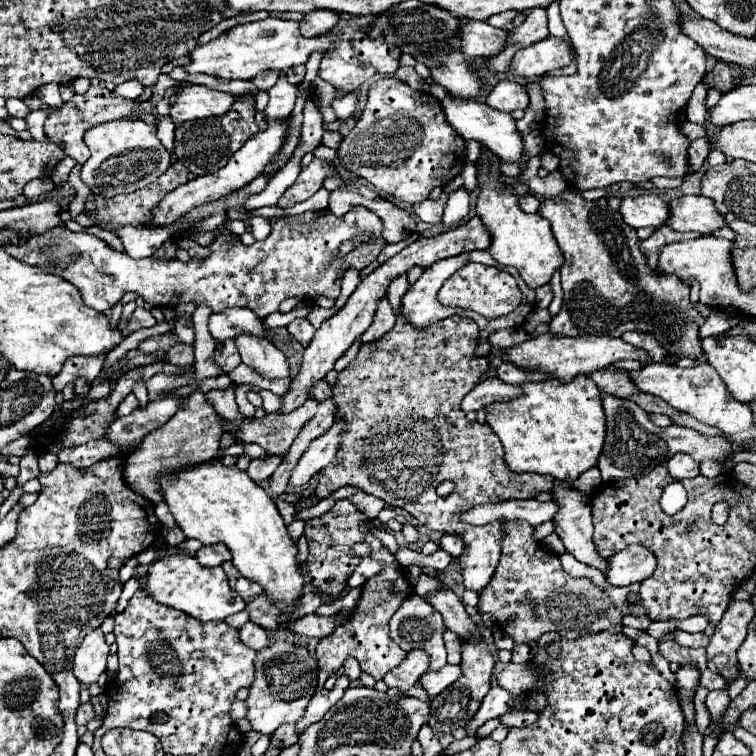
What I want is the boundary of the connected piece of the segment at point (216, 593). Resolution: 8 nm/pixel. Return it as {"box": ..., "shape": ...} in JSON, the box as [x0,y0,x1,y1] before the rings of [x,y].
{"box":[144,554,246,622],"shape":[[[172,554],[152,562],[148,568],[148,584],[144,590],[156,602],[174,606],[176,610],[182,610],[202,622],[224,620],[226,616],[240,612],[246,606],[246,602],[236,594],[236,590],[230,588],[228,578],[220,566],[204,568],[198,564],[194,556],[186,556],[186,554]]]}

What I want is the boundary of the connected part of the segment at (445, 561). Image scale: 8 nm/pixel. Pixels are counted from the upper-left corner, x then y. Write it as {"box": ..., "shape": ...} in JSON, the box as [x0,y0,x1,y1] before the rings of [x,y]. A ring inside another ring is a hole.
{"box":[428,548,452,570],"shape":[[[438,548],[434,554],[428,556],[428,566],[434,570],[444,570],[450,564],[450,560],[452,560],[452,556],[448,552],[444,552],[442,548]]]}

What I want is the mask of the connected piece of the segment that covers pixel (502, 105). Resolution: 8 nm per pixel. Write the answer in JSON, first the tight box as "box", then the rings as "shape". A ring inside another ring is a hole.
{"box":[486,80,528,112],"shape":[[[500,80],[486,102],[502,112],[514,112],[514,110],[526,110],[528,106],[528,92],[522,84],[512,82],[512,80]]]}

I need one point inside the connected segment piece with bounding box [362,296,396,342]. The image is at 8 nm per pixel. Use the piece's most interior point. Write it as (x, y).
(384, 319)

